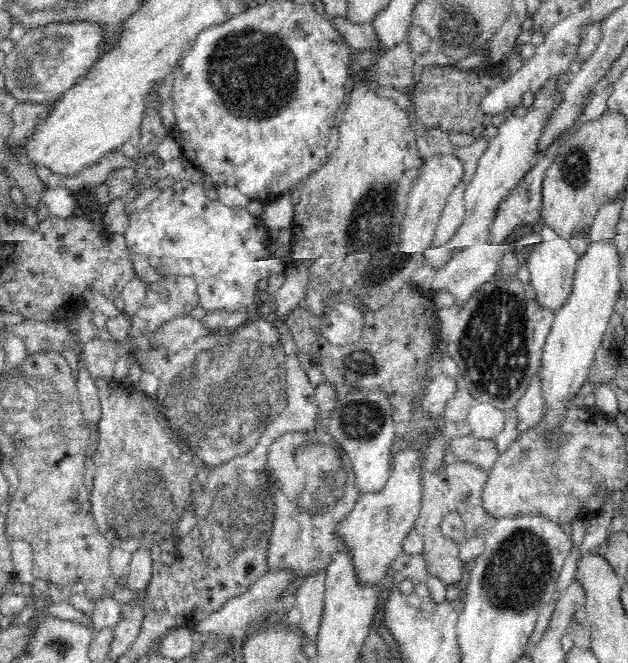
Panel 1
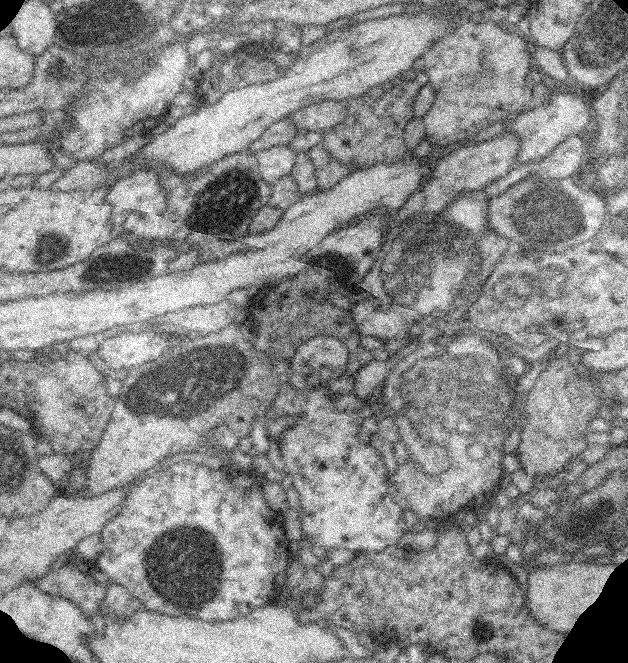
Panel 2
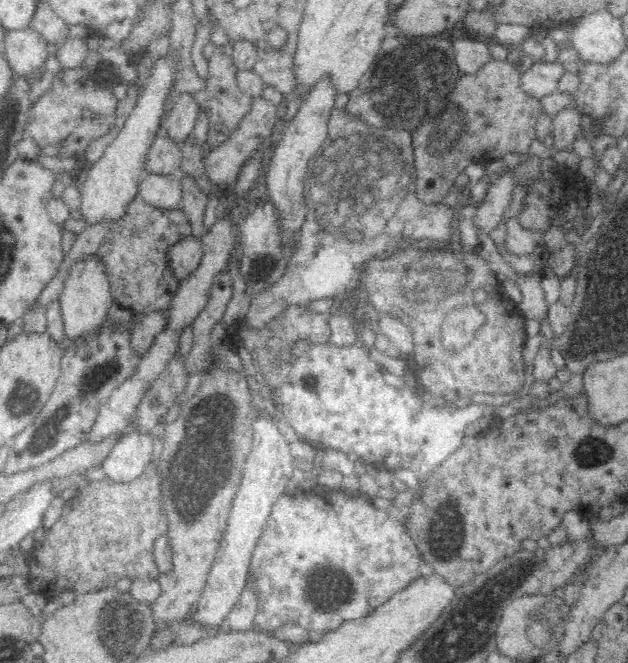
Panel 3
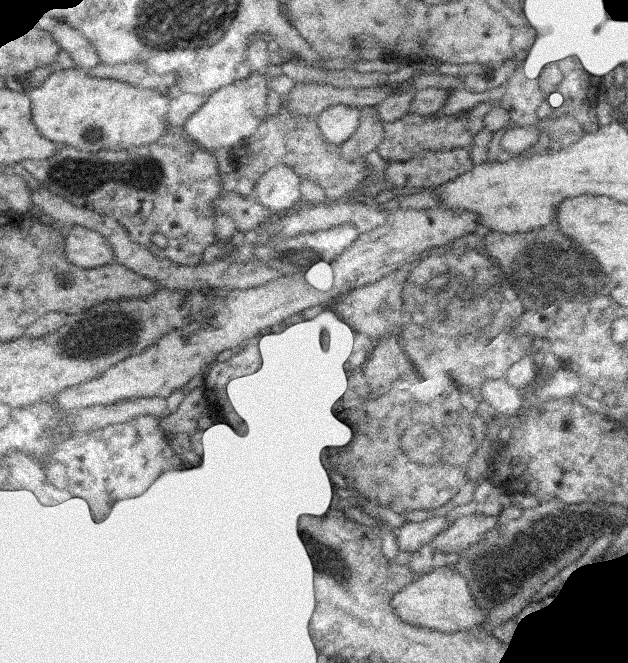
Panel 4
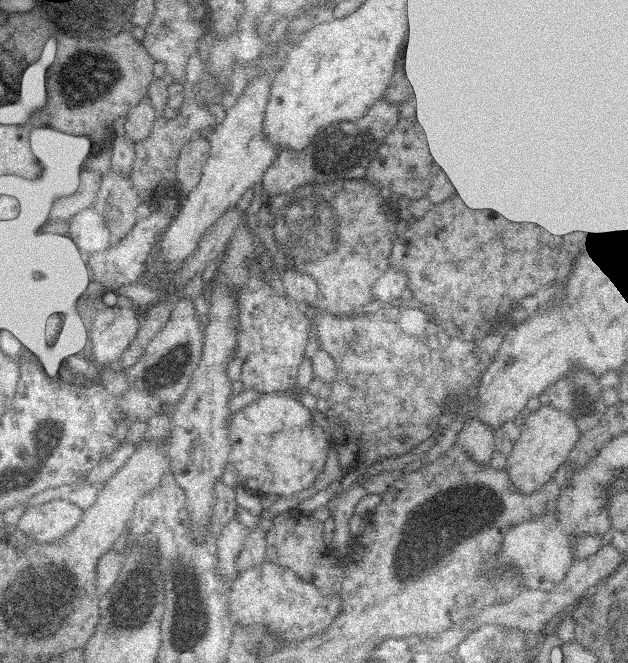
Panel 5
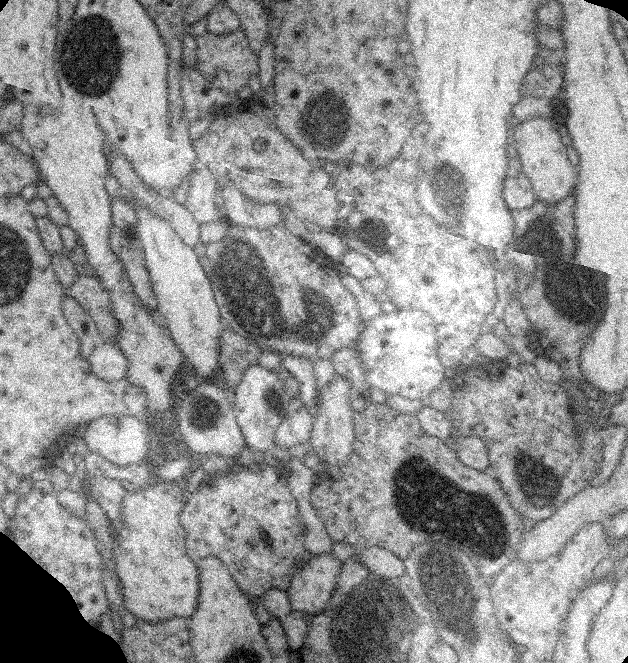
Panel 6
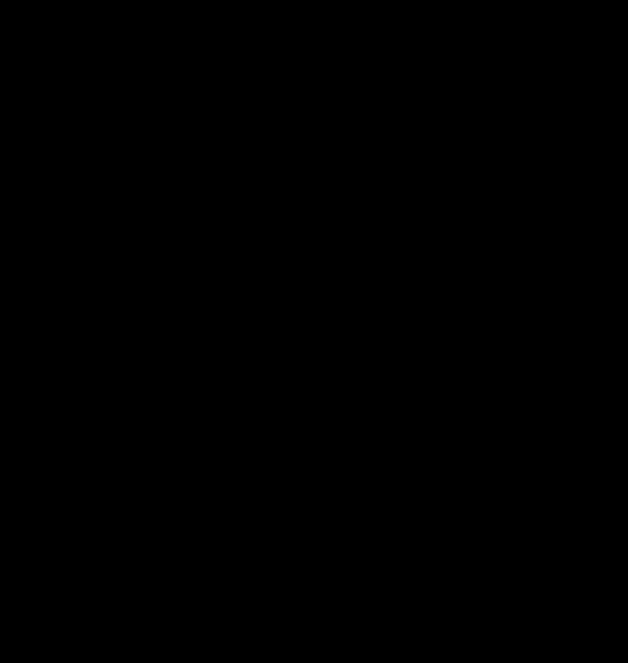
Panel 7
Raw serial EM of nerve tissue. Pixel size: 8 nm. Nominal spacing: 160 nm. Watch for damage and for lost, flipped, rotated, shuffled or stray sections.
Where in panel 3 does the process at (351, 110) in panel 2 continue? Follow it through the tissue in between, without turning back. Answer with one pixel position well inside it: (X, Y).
(227, 104)

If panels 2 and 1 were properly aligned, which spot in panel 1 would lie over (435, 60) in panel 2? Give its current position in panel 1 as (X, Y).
(463, 620)

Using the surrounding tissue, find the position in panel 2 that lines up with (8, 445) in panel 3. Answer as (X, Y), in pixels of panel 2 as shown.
(28, 260)

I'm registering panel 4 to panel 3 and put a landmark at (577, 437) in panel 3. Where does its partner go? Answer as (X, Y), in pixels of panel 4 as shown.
(386, 602)

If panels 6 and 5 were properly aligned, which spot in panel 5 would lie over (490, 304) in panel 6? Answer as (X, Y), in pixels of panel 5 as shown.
(369, 484)

